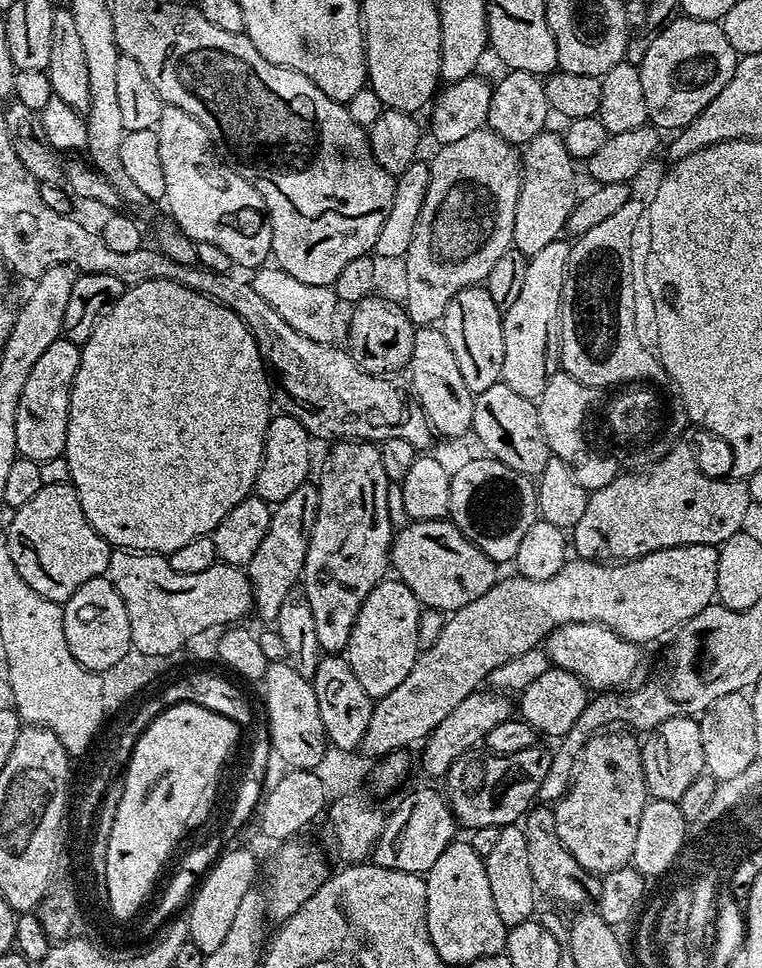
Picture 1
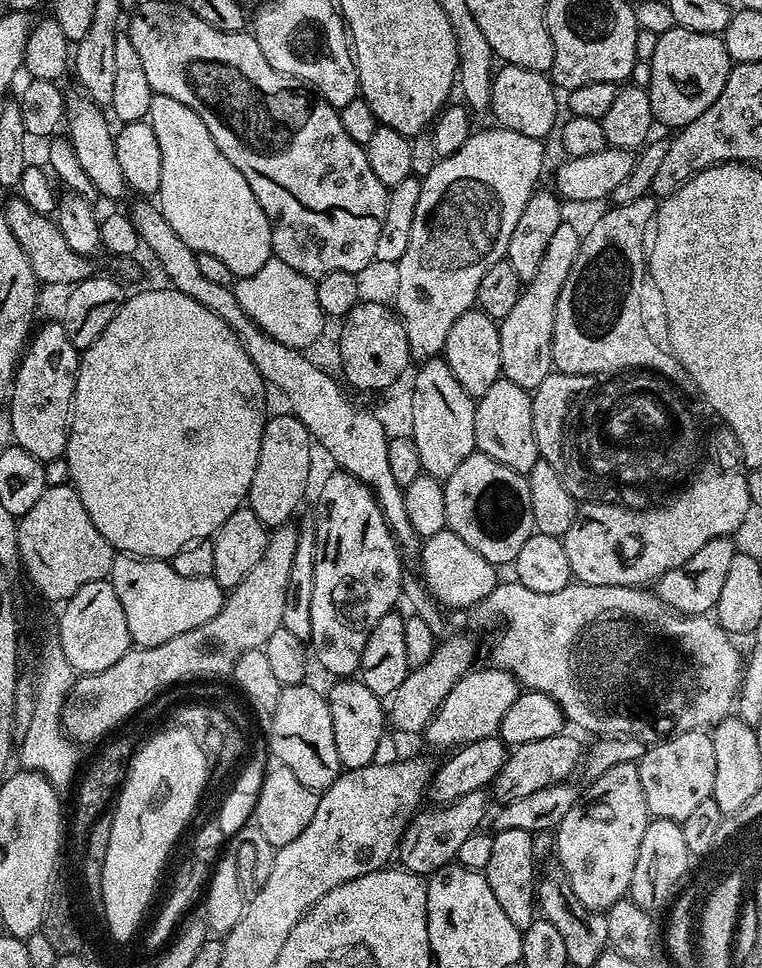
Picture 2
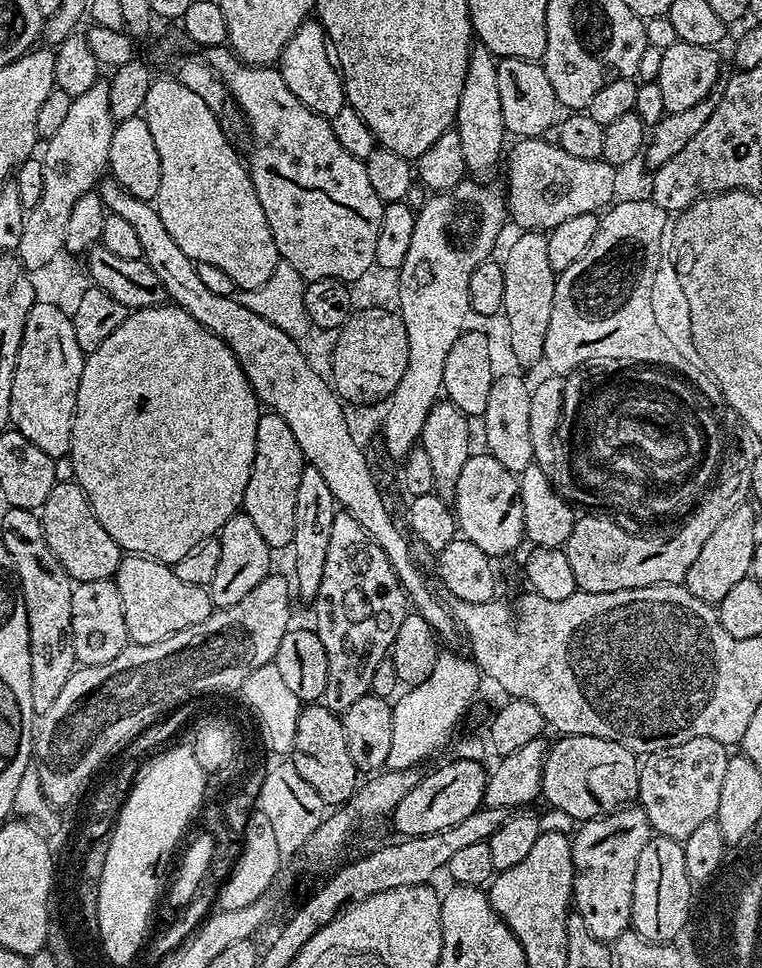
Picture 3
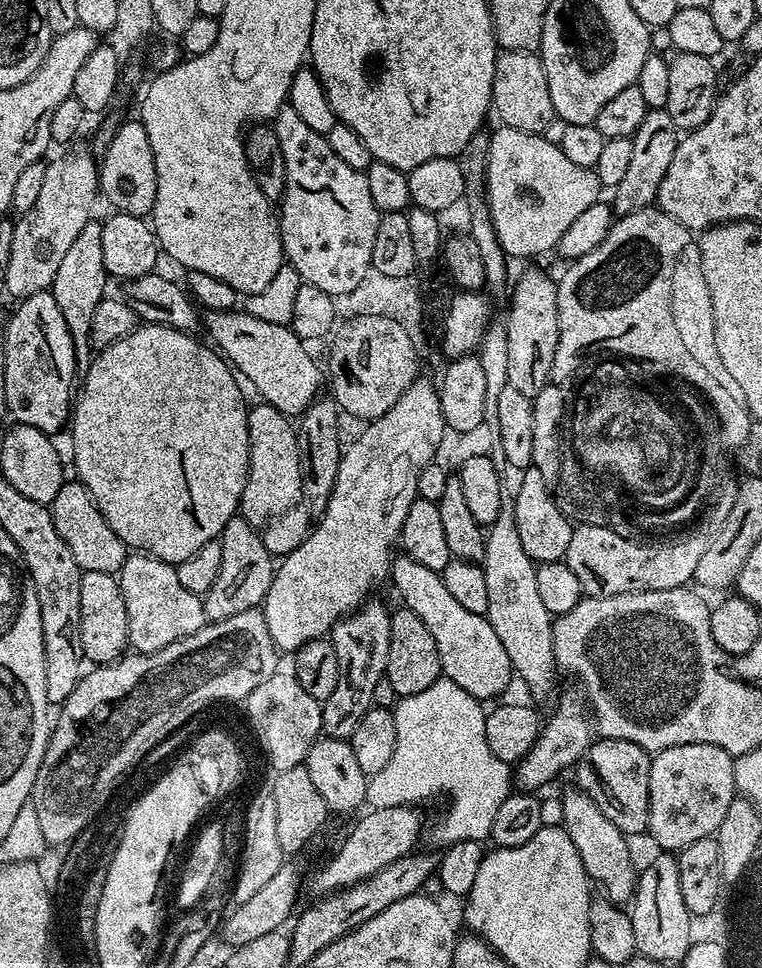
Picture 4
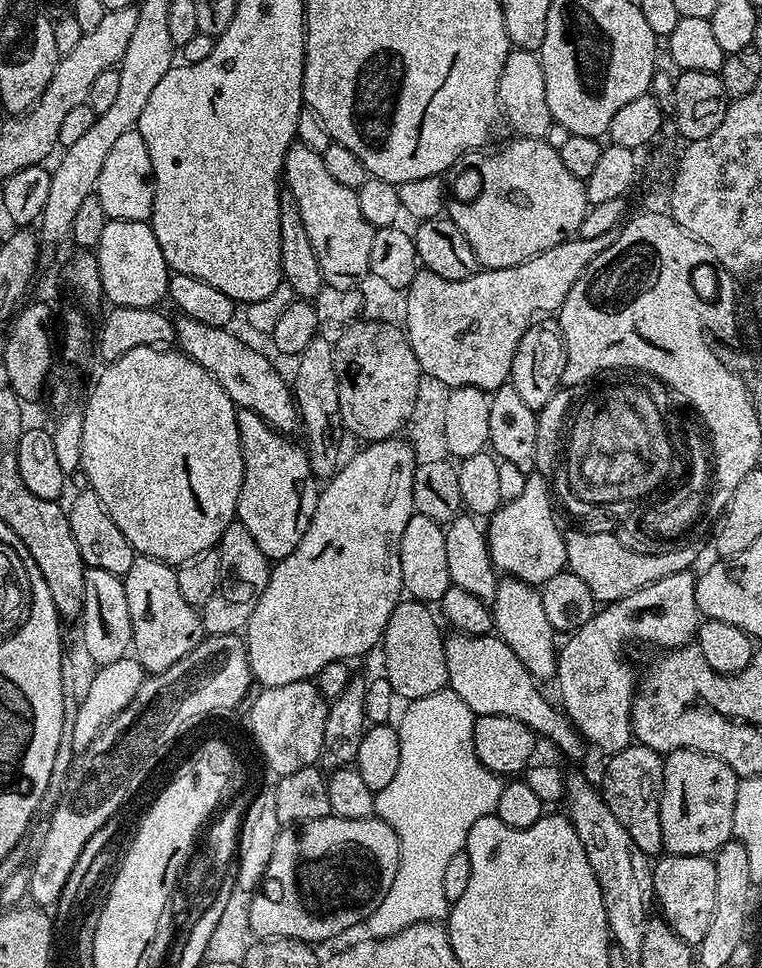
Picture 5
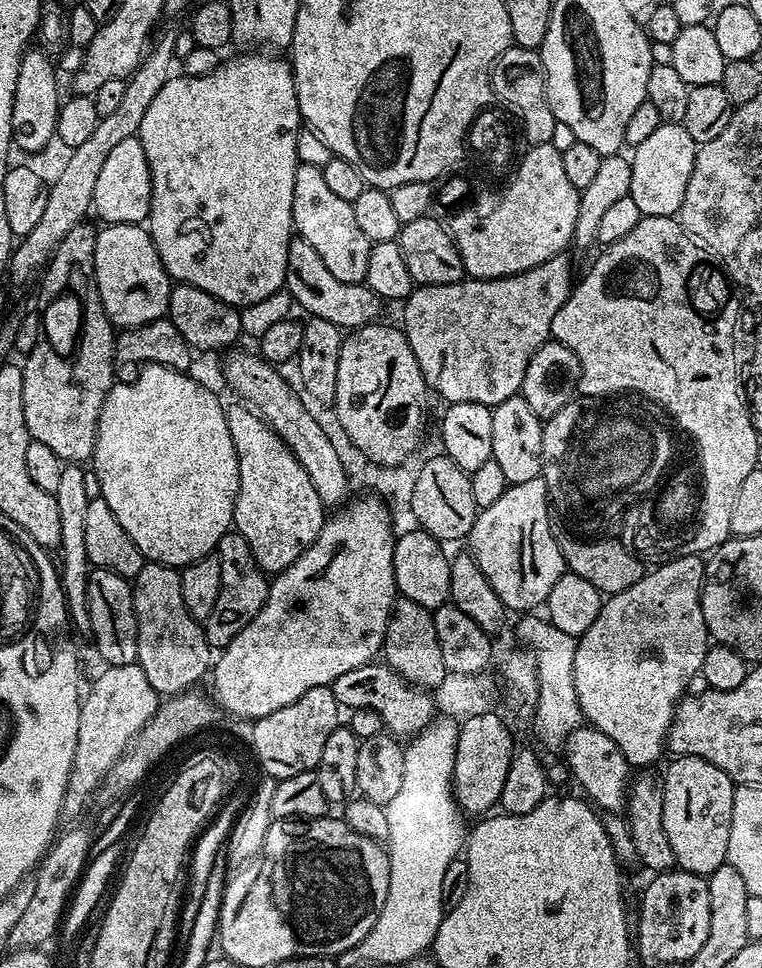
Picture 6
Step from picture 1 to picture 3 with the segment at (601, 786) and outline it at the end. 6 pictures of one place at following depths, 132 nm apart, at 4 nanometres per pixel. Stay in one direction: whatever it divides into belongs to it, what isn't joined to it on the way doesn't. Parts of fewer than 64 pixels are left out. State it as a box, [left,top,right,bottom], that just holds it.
[572,806,654,942]

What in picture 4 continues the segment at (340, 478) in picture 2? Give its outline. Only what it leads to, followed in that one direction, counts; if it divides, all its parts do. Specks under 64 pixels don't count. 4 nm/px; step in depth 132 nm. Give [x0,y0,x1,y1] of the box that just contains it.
[322,598,392,741]

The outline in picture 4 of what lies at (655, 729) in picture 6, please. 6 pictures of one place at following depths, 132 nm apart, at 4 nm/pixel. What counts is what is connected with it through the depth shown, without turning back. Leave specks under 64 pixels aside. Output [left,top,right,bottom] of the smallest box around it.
[514,692,594,794]

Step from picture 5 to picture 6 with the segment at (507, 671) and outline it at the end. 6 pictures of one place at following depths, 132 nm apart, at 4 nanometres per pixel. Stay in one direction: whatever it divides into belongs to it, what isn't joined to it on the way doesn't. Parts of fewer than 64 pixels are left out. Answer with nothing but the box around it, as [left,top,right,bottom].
[562,726,630,812]

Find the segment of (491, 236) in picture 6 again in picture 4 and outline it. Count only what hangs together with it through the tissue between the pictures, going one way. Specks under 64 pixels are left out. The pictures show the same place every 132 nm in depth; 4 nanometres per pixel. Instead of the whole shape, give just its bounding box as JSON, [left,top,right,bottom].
[485,126,602,258]

